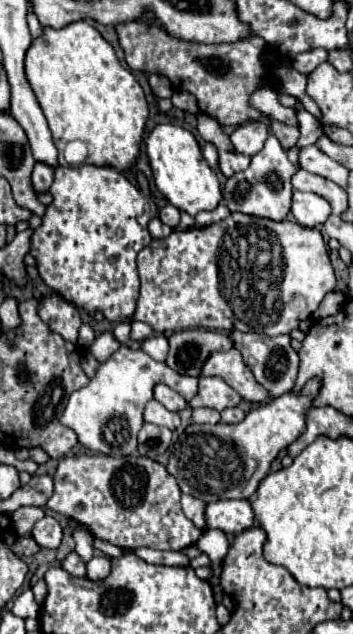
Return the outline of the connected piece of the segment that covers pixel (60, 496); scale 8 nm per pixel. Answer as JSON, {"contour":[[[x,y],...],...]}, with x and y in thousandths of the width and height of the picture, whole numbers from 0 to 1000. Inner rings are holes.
{"contour":[[[198,718],[164,733],[164,752],[153,749],[153,781],[127,800],[238,825],[272,847],[334,863],[504,869],[544,860],[572,844],[572,838],[521,815],[510,781],[499,756],[465,733],[425,721],[363,718],[323,724],[306,718]]]}

